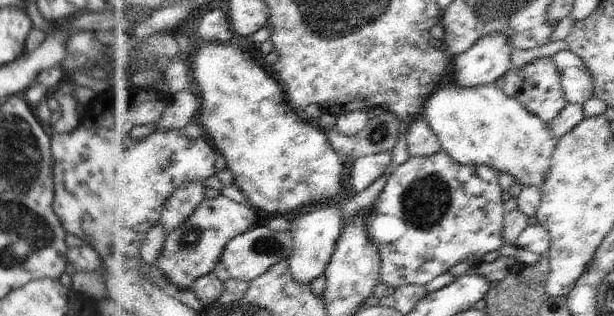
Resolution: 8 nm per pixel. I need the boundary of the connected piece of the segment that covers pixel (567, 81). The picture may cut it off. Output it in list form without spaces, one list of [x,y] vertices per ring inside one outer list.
[[[563,50],[552,56],[562,78],[562,88],[568,103],[584,103],[593,96],[593,81],[581,58]]]

